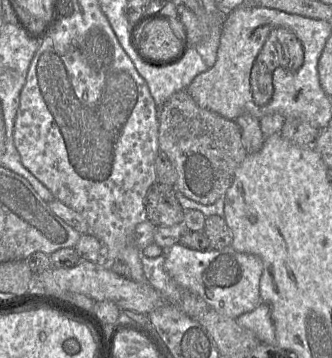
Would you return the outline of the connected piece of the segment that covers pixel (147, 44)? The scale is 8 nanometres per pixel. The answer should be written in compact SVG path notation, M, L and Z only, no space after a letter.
M173 18L168 22L166 20L154 19L143 23L134 35L134 40L139 52L146 58L155 62L167 62L176 58L181 49L181 29L177 21Z

